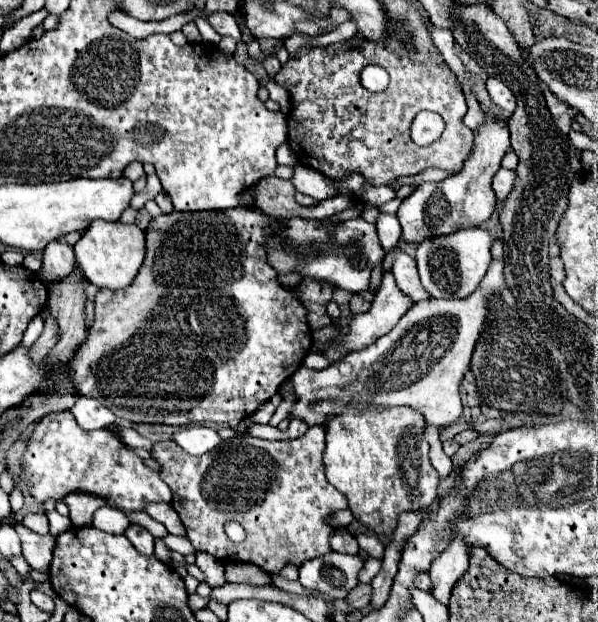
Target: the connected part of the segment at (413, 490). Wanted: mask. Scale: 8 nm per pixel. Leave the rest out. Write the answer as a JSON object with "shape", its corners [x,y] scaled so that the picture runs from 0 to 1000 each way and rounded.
{"shape":[[[577,651],[574,661],[567,667],[554,667],[543,680],[543,728],[540,728],[540,741],[543,741],[543,764],[550,770],[550,777],[557,783],[564,783],[570,793],[580,796],[584,802],[584,818],[590,822],[590,828],[600,834],[600,838],[610,838],[610,844],[617,844],[630,860],[644,860],[651,870],[651,857],[657,857],[657,844],[664,844],[664,831],[667,825],[674,822],[684,822],[684,818],[707,818],[711,812],[717,812],[717,805],[724,805],[724,799],[731,796],[731,783],[734,783],[734,767],[727,760],[727,754],[721,751],[721,741],[717,741],[717,709],[711,709],[711,674],[701,661],[694,661],[691,654],[651,654],[651,658],[634,658],[627,651],[610,651],[607,661],[600,661],[597,654],[590,651]]]}

